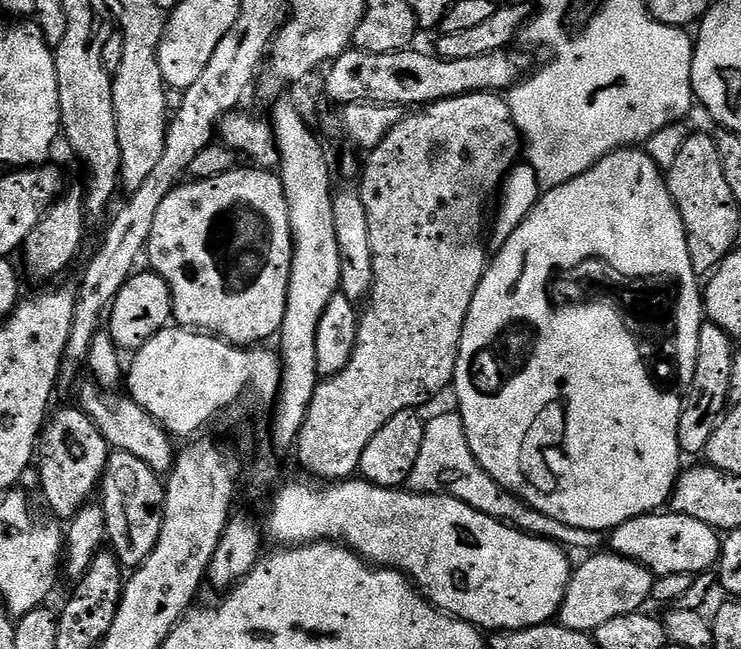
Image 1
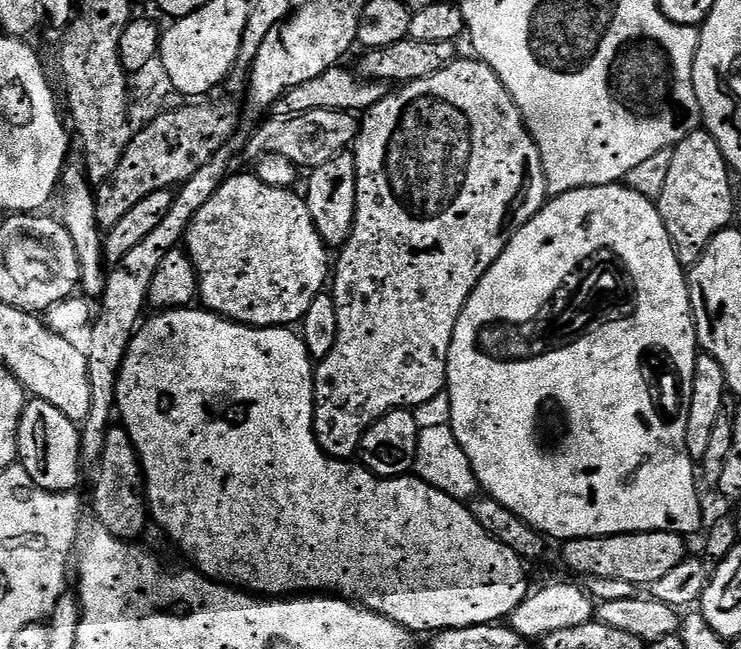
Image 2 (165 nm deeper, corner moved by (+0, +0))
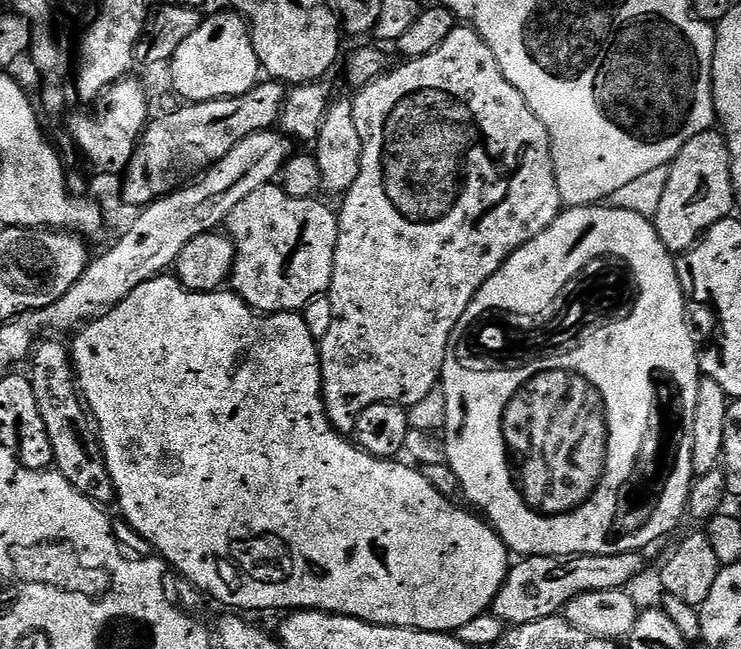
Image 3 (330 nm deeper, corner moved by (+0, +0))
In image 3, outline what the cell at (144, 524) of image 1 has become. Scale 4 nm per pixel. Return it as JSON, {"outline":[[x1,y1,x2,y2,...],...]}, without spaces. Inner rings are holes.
{"outline":[[48,338,48,340,43,344,43,342,37,343,35,345,34,351,30,357,30,365,32,364,32,372,30,371,30,379,32,385,34,386,34,398,38,398,38,408,42,410,43,421,46,422,46,430,50,434,50,444,54,446,54,468,55,471,59,472,61,476,66,478,66,482,70,482,70,486,74,486,74,490,78,490,82,495,86,498,90,498,96,504,101,506,108,506,108,503,113,503,116,500,116,487,114,486,114,482,112,481,112,475,110,474,110,470,106,466,106,462,104,461,104,447,100,444,100,428,96,424,95,420,92,419,91,412,88,411,87,404,84,403,79,391,78,391,78,381,76,379,76,369,72,363,72,354,67,343,59,344,59,339,56,338]]}

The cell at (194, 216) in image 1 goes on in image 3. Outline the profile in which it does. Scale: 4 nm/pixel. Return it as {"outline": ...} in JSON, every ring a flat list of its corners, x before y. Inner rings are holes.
{"outline":[[279,183,267,184,234,206,226,232,236,247,231,291,257,313,299,313,314,297,327,293,334,274,338,216,320,198,290,198]]}

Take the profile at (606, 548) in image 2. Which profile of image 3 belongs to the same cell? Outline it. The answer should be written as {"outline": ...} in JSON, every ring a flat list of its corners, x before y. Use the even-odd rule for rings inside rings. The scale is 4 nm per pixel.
{"outline":[[617,550,614,554,601,556,526,556,517,559,509,567,502,590,494,598,490,611,508,626,550,618,563,613,570,598,578,598,578,594,627,589,628,583,644,568,644,560,640,556,643,555,639,551]]}

